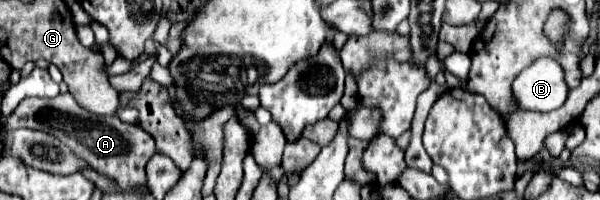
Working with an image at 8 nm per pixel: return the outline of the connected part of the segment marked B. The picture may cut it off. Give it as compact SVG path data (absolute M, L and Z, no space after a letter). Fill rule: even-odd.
M537 59L513 82L513 93L517 95L519 109L529 111L553 111L559 109L569 89L563 81L563 71L553 59Z

